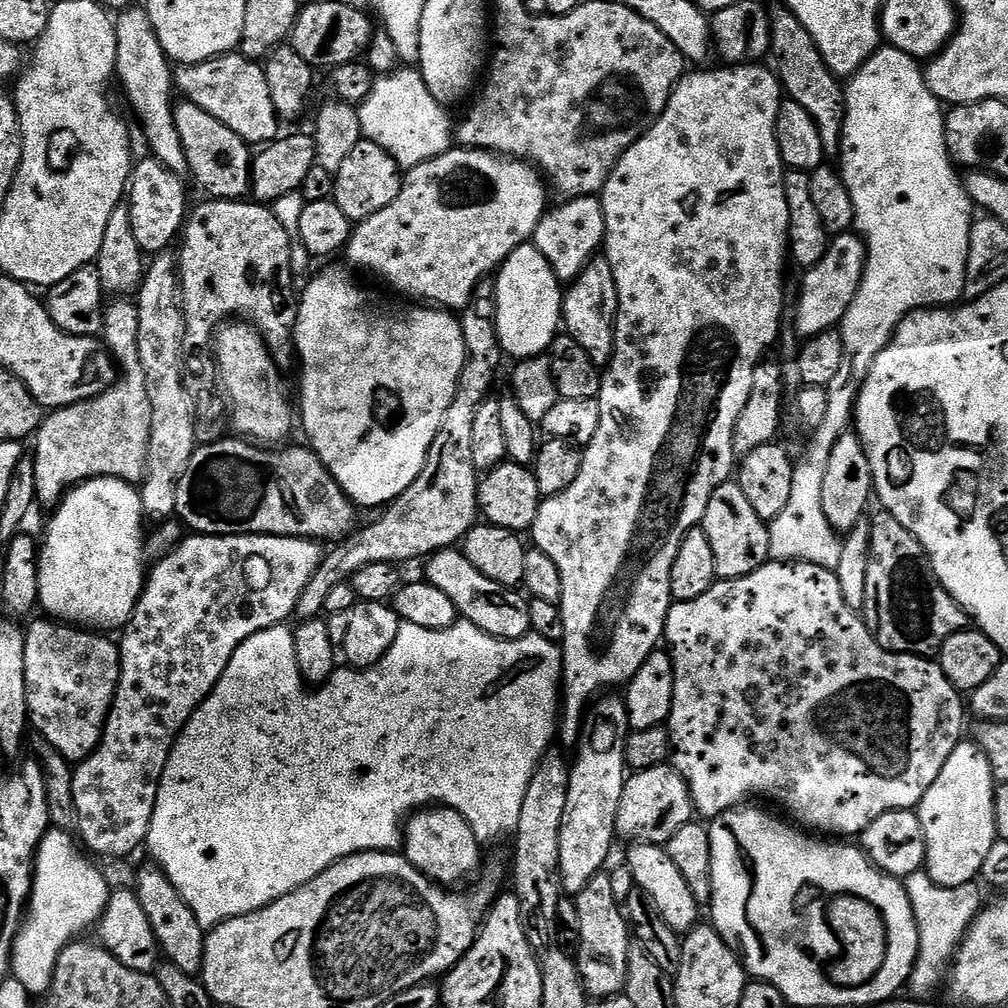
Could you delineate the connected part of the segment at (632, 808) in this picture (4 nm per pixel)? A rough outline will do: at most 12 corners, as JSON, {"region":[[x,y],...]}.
{"region":[[671,763],[625,779],[621,841],[664,846],[693,823]]}

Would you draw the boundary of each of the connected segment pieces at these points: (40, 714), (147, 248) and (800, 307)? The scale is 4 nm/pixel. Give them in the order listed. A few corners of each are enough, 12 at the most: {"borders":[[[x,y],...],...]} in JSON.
{"borders":[[[27,625],[30,724],[70,762],[100,745],[120,645]],[[135,161],[126,206],[144,253],[171,249],[190,211],[181,177]],[[855,231],[829,239],[803,273],[794,332],[840,325],[862,282],[868,248]]]}

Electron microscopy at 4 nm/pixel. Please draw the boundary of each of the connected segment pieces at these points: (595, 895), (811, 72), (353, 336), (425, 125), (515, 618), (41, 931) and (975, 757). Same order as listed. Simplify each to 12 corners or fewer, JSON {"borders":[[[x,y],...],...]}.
{"borders":[[[608,872],[574,899],[592,998],[621,995],[632,942]],[[782,2],[771,5],[770,67],[836,158],[841,81]],[[299,293],[298,420],[352,503],[422,474],[468,359],[451,311]],[[415,67],[381,75],[361,137],[402,170],[453,147],[453,121]],[[450,547],[423,579],[478,630],[503,640],[532,632],[525,593],[490,582]],[[49,827],[11,975],[52,989],[64,947],[108,909],[110,889],[73,833]],[[961,742],[918,805],[938,886],[980,876],[997,842],[992,767]]]}

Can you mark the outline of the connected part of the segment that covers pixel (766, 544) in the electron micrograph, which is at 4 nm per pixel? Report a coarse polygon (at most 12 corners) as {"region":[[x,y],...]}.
{"region":[[738,482],[702,521],[721,580],[769,563],[768,524]]}

